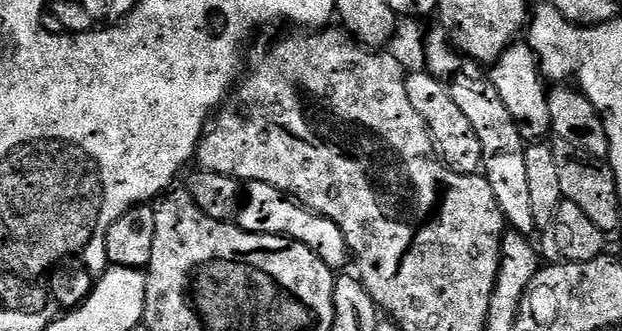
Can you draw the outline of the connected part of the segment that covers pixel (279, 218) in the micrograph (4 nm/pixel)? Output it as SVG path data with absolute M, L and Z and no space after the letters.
M250 182L246 185L245 195L242 197L239 206L237 223L240 228L247 232L256 232L266 236L287 236L291 240L301 242L317 254L333 270L348 267L349 253L345 234L337 226L337 222L329 222L329 218L318 216L302 204L291 199L287 193L269 186L265 182Z

